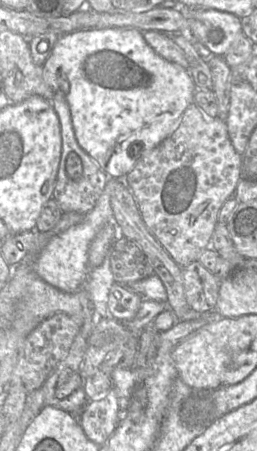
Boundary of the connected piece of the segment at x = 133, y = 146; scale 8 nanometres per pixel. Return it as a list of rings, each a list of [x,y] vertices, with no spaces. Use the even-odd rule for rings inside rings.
[[[136,28],[87,29],[63,34],[42,67],[47,85],[54,92],[64,93],[79,145],[114,179],[124,179],[145,153],[177,129],[197,90],[189,70],[158,55]]]

